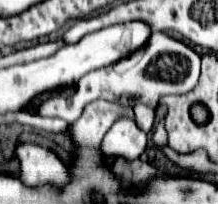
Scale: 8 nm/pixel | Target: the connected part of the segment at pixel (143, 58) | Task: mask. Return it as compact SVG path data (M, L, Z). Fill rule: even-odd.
M155 32L149 38L149 42L137 52L129 54L127 58L111 66L93 70L87 76L83 76L77 83L77 90L71 96L57 94L57 96L45 98L37 106L37 114L63 118L65 122L71 124L81 116L83 108L96 98L119 102L123 106L135 106L137 102L145 106L157 106L161 96L191 92L199 80L199 64L201 64L201 58L193 48L189 48L181 40L175 40L163 32Z

